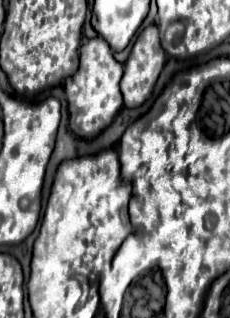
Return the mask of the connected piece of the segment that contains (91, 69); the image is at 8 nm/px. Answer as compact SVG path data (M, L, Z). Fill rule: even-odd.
M100 36L86 40L80 46L80 66L76 74L66 78L64 90L68 100L70 112L70 130L80 138L94 138L106 126L112 124L116 112L122 108L122 94L120 94L120 78L122 78L122 64L112 56L112 48Z

